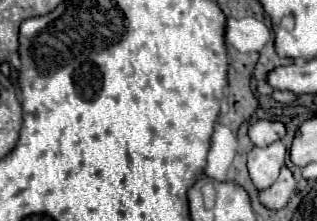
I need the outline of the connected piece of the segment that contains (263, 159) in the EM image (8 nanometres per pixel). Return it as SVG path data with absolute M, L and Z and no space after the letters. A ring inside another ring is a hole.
M275 141L263 149L253 147L247 159L247 169L253 185L259 191L271 187L279 177L283 163L285 163L285 145L281 141Z

